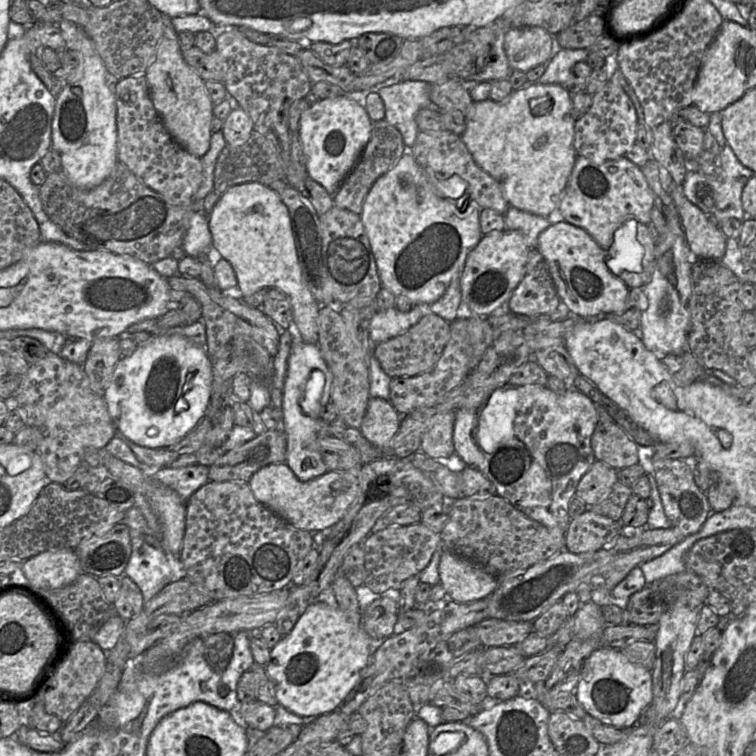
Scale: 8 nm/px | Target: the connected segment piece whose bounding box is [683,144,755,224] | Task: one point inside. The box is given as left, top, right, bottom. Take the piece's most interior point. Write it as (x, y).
(726, 191)

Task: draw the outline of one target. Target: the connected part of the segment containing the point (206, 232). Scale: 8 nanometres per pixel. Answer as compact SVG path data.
M192 211L181 248L189 256L201 257L206 255L212 246L209 216L205 211Z

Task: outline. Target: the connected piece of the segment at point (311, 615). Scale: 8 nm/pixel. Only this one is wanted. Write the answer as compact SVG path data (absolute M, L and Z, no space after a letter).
M324 601L307 606L292 631L283 636L270 650L270 659L265 665L266 673L275 687L278 703L291 712L305 717L319 717L339 710L340 704L357 684L362 671L372 654L373 639L360 624L355 624L339 608L333 608Z

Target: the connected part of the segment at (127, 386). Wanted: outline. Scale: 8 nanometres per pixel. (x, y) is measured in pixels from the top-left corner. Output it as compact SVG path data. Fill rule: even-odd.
M177 334L152 335L132 355L121 357L103 396L118 432L143 447L167 448L206 415L212 382L212 360L205 347Z

